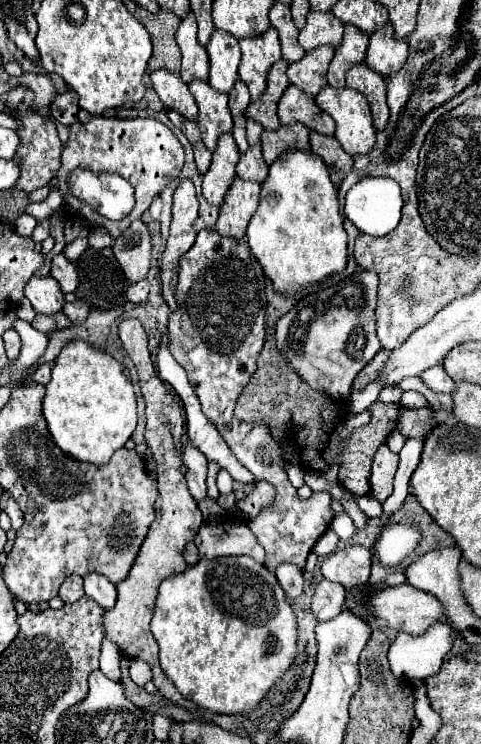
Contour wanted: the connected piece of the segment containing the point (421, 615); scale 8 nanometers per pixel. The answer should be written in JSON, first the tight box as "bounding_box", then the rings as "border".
{"bounding_box":[369,583,447,635],"border":[[[409,583],[377,591],[369,599],[369,609],[375,617],[383,619],[389,627],[411,633],[411,635],[421,635],[423,631],[427,631],[427,627],[431,627],[439,621],[447,621],[447,615],[443,615],[443,603],[439,603],[439,599],[435,599],[431,593],[423,593],[415,587],[411,587]]]}

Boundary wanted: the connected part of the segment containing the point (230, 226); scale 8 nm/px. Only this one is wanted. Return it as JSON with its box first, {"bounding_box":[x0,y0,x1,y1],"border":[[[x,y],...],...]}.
{"bounding_box":[215,177,259,239],"border":[[[235,177],[219,209],[219,219],[215,225],[217,233],[235,239],[243,237],[247,223],[257,209],[257,203],[259,203],[259,183]]]}

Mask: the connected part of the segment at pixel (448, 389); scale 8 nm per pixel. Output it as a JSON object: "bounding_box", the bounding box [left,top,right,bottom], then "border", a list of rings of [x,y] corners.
{"bounding_box":[419,365,455,393],"border":[[[435,365],[427,371],[423,371],[419,377],[433,393],[453,393],[453,389],[455,389],[455,381],[447,375],[443,365]]]}

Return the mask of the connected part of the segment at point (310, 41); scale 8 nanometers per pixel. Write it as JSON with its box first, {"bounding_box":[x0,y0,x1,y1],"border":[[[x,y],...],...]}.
{"bounding_box":[299,11,343,51],"border":[[[309,11],[305,27],[299,33],[299,45],[309,51],[319,45],[333,45],[337,47],[343,37],[343,23],[335,19],[329,11],[319,13],[319,11]]]}

